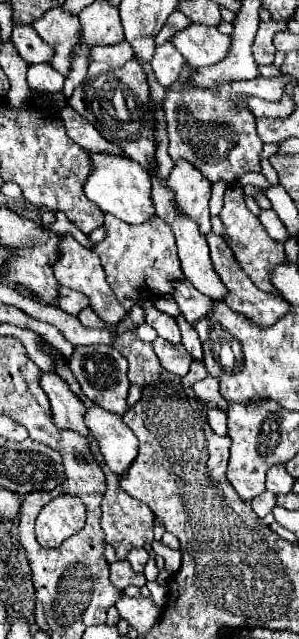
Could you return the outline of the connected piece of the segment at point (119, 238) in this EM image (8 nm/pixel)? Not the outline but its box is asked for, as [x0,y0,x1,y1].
[94,213,184,309]

